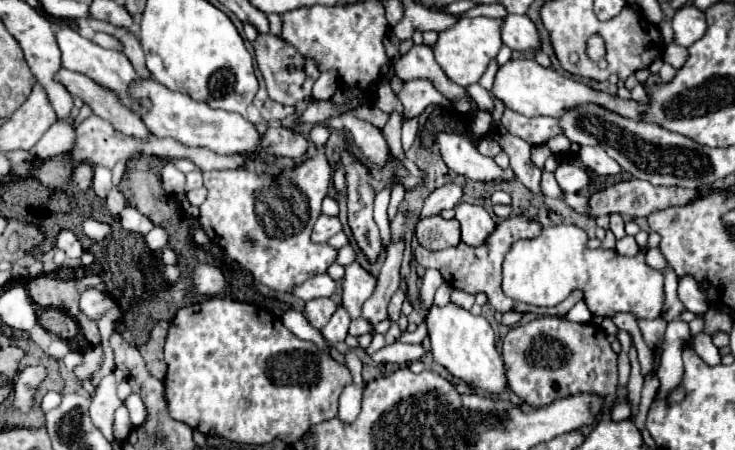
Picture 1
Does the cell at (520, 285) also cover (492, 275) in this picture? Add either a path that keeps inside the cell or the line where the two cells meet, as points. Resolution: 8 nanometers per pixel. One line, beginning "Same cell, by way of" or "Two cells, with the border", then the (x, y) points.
Two cells, with the border (517, 242), (510, 248), (504, 260), (502, 270), (502, 290), (504, 294), (518, 302), (534, 306), (554, 306)

